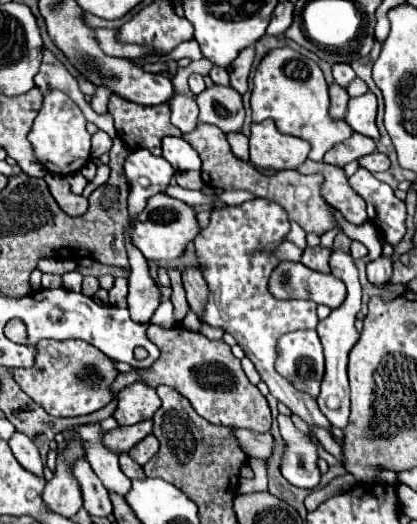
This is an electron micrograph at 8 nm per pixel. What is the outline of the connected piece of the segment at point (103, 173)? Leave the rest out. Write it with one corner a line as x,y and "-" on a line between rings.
99,164
97,166
97,176
85,186
85,190
83,190
83,196
87,198
97,186
101,186
101,184
105,184
107,182
107,178
109,178
109,166
107,164

